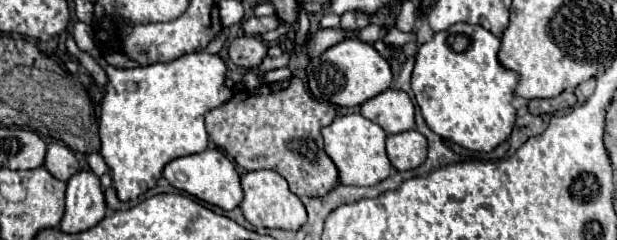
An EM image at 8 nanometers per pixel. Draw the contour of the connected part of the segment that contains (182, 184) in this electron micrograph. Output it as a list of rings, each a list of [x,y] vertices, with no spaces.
[[[207,149],[201,151],[197,155],[187,155],[187,157],[179,157],[169,161],[163,167],[163,177],[179,191],[185,191],[209,205],[221,207],[225,211],[235,209],[241,201],[243,201],[243,191],[241,191],[241,183],[239,183],[239,173],[233,165],[233,161],[219,149]]]

